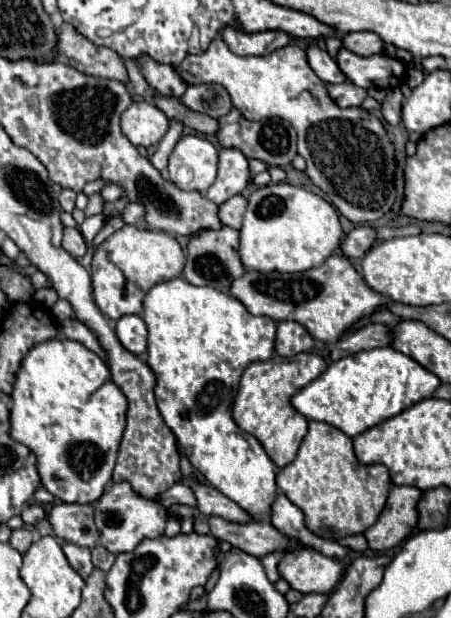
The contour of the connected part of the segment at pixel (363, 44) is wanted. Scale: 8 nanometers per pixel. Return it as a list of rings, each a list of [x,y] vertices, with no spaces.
[[[349,32],[343,36],[343,46],[357,56],[371,56],[383,52],[383,40],[375,32]]]

